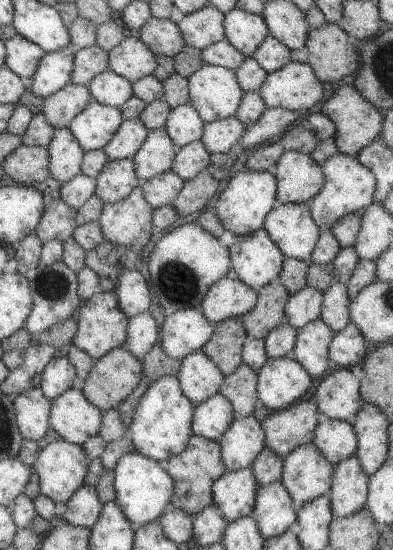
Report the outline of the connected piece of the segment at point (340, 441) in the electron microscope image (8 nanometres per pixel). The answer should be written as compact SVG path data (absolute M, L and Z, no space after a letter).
M322 420L312 430L310 444L322 454L328 464L335 466L355 452L356 434L352 432L350 421Z

